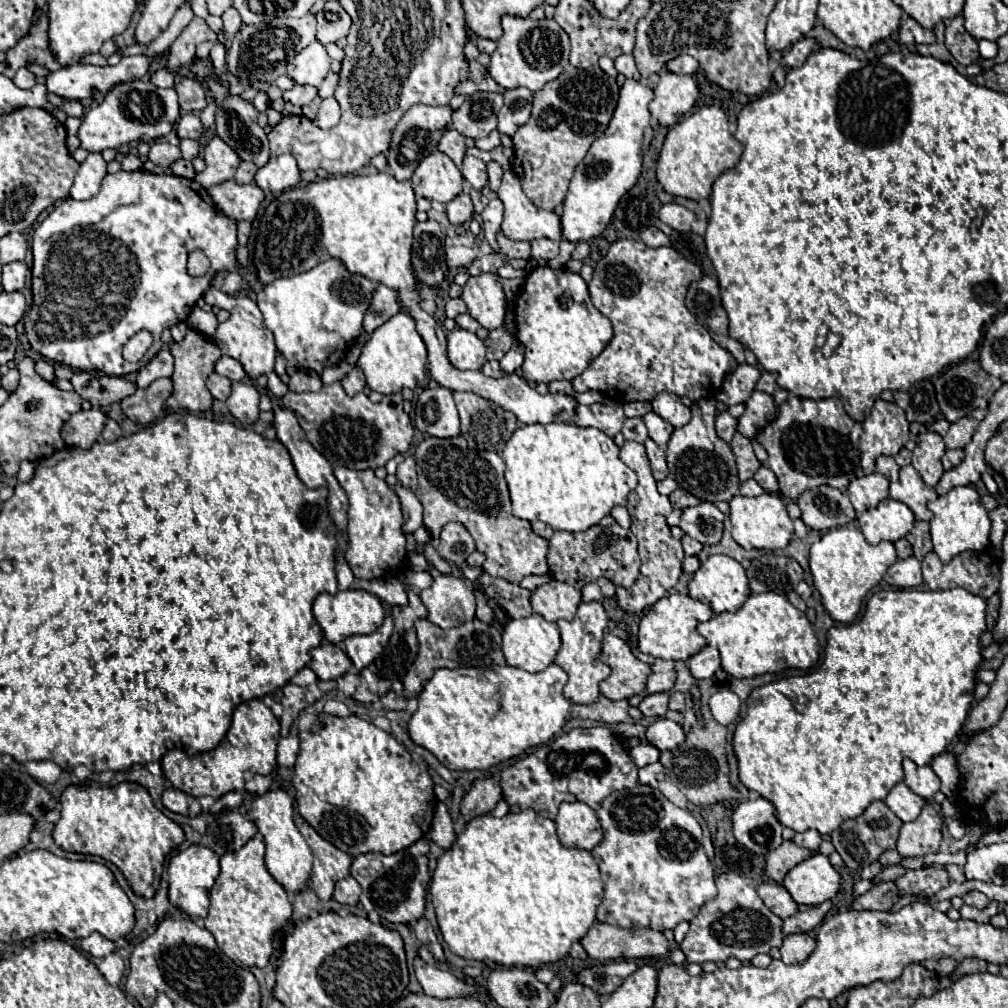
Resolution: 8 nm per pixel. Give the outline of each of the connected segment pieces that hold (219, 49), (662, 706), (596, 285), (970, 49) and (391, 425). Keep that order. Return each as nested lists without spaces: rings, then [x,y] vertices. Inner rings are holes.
[[[215,44],[213,50],[211,50],[211,60],[213,60],[213,68],[215,68],[215,74],[217,76],[225,76],[225,54],[227,54],[227,48],[225,44]]]
[[[667,692],[649,694],[649,696],[645,696],[645,700],[639,704],[639,710],[643,712],[643,716],[663,718],[665,712],[667,712],[667,702],[669,702],[669,694],[667,694]]]
[[[617,240],[615,244],[611,244],[607,256],[595,264],[595,274],[589,282],[589,296],[593,306],[611,320],[615,336],[607,344],[607,348],[589,364],[589,368],[571,380],[573,390],[597,390],[617,404],[637,400],[651,402],[659,392],[687,396],[693,402],[703,396],[715,396],[727,372],[733,372],[737,368],[737,362],[727,350],[713,342],[713,338],[701,324],[695,324],[693,314],[685,306],[689,284],[701,278],[701,268],[685,260],[673,248],[649,248],[643,242],[635,240]]]
[[[955,16],[945,30],[945,44],[949,52],[955,56],[955,60],[961,66],[969,66],[979,58],[977,50],[977,40],[965,30],[963,26],[963,16]]]
[[[341,382],[323,386],[319,392],[291,392],[282,398],[282,405],[291,408],[298,418],[307,442],[327,458],[331,466],[339,464],[355,470],[377,470],[395,454],[407,452],[413,440],[413,424],[403,410],[403,396],[389,394],[381,402],[371,402],[363,392],[347,396]]]

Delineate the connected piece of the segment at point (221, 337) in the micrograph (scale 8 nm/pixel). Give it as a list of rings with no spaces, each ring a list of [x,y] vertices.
[[[213,287],[204,295],[204,299],[212,307],[216,306],[231,312],[229,320],[223,322],[223,324],[219,324],[219,328],[217,328],[217,332],[213,336],[215,346],[221,348],[223,354],[239,360],[243,364],[245,372],[249,374],[249,378],[257,378],[261,374],[269,374],[273,370],[273,366],[275,366],[277,348],[275,348],[273,334],[263,328],[263,316],[259,312],[257,304],[253,300],[249,300],[249,298],[229,296]]]

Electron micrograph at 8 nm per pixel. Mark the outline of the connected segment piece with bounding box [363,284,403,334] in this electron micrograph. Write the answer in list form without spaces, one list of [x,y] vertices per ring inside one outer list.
[[[379,284],[379,288],[373,294],[371,306],[369,306],[369,310],[367,310],[365,318],[363,318],[365,332],[371,334],[375,328],[379,328],[383,322],[393,318],[401,310],[403,310],[403,306],[401,306],[401,300],[399,300],[399,292]]]

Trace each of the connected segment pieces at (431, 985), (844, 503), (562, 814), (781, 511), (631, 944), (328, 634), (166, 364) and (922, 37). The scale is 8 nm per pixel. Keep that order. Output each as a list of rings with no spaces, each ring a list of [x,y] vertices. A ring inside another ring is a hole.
[[[415,958],[413,966],[415,966],[415,976],[427,996],[455,998],[455,996],[469,996],[477,992],[473,986],[467,986],[463,980],[457,980],[451,972],[445,972],[437,966],[429,966],[421,958]]]
[[[831,486],[805,490],[799,496],[797,504],[801,508],[801,520],[807,528],[831,530],[855,520],[855,510],[849,502],[849,496]]]
[[[563,802],[555,818],[559,842],[565,848],[593,850],[603,840],[603,828],[593,808],[583,802]]]
[[[761,494],[755,498],[747,496],[735,496],[731,502],[731,534],[733,540],[743,546],[745,550],[759,548],[759,550],[777,550],[785,548],[789,540],[793,538],[793,522],[787,514],[787,508],[783,500],[777,494]]]
[[[595,922],[583,936],[581,946],[593,960],[619,958],[661,958],[669,954],[669,942],[661,932],[653,930],[621,930],[611,924]]]
[[[339,590],[337,594],[319,594],[313,602],[313,614],[325,634],[325,638],[333,644],[341,644],[345,638],[353,634],[371,634],[383,624],[385,608],[381,600],[365,590]]]
[[[161,350],[145,368],[137,374],[137,388],[147,388],[157,378],[169,378],[173,374],[173,356],[169,350]]]
[[[907,18],[905,22],[901,22],[899,40],[903,44],[933,44],[935,42],[935,32],[923,28],[917,20]]]

